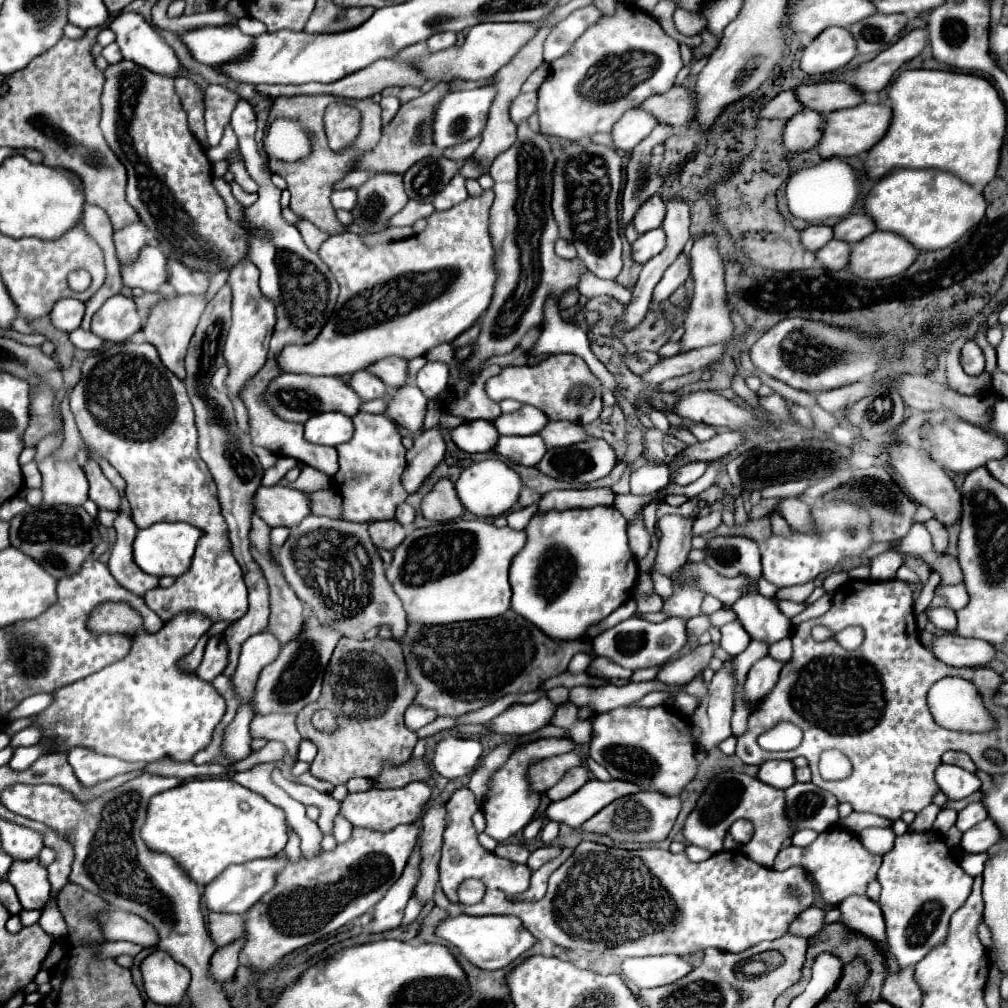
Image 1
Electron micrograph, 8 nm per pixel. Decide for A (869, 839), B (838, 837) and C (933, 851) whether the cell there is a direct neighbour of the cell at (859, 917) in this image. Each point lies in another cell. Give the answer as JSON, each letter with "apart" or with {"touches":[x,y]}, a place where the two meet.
{"A":"apart","B":{"touches":[851,895]},"C":{"touches":[886,935]}}

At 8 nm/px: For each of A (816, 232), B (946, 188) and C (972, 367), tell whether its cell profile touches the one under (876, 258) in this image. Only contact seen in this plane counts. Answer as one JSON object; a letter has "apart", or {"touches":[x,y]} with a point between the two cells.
{"A":"apart","B":{"touches":[901,235]},"C":"apart"}

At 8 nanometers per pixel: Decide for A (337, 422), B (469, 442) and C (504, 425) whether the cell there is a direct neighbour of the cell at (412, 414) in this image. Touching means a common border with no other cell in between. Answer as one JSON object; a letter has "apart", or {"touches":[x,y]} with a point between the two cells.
{"A":"apart","B":"apart","C":"apart"}

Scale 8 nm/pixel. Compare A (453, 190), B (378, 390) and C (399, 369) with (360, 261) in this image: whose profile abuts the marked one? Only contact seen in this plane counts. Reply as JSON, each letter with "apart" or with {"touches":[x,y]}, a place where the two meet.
{"A":{"touches":[453,205]},"B":{"touches":[359,371]},"C":{"touches":[387,357]}}

